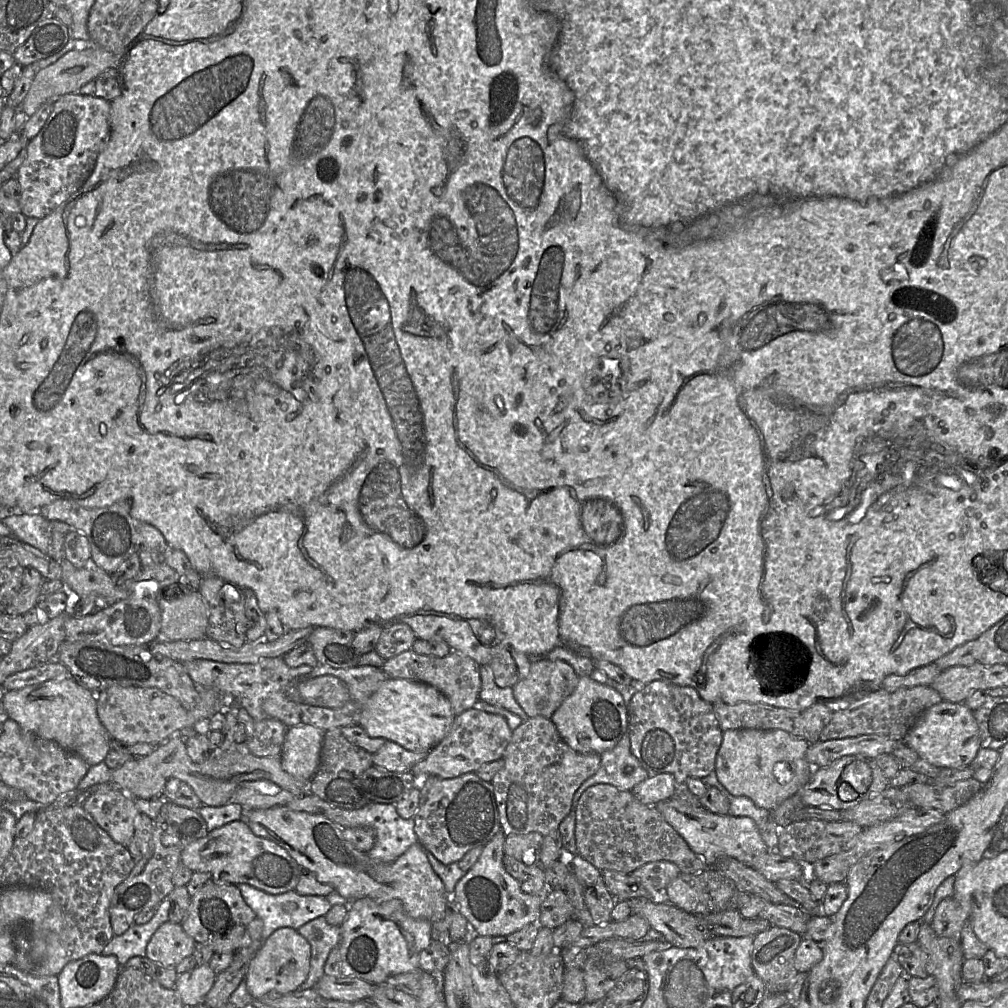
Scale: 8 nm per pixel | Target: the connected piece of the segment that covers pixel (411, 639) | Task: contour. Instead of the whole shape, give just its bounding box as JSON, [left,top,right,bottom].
[374,623,416,660]

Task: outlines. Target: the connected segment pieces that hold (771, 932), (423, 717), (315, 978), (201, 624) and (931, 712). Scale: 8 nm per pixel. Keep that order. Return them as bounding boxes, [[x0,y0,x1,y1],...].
[[751,926,803,994],[358,677,455,752],[297,916,341,990],[158,591,208,641],[904,701,982,768]]

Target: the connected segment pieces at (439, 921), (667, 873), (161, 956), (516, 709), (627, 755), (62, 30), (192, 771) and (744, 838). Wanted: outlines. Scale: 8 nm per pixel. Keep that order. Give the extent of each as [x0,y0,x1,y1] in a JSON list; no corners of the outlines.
[[241,806,450,940],[630,860,680,903],[146,921,195,968],[479,665,529,721],[572,732,649,809],[12,16,69,67],[111,731,308,806],[654,800,770,867]]

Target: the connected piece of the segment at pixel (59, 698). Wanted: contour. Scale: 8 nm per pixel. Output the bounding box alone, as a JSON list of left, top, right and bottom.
[1,678,112,767]

